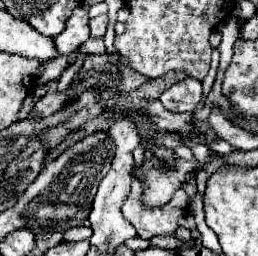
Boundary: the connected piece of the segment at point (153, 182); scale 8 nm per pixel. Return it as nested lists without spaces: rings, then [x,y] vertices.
[[[213,154],[207,156],[205,162],[199,160],[185,160],[179,156],[173,158],[157,158],[153,156],[151,160],[143,160],[141,176],[139,180],[143,182],[143,194],[141,200],[149,208],[163,206],[171,200],[173,192],[179,190],[191,176],[195,176],[199,170],[205,170]]]

